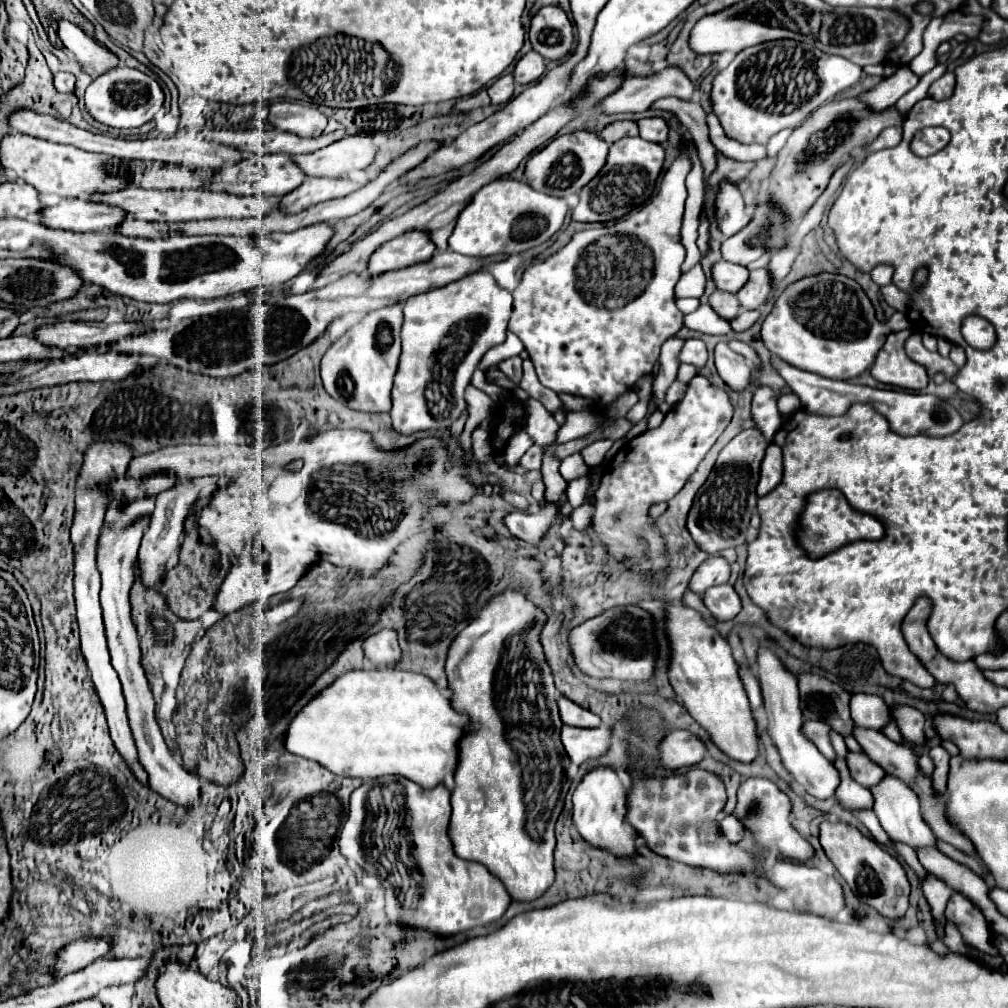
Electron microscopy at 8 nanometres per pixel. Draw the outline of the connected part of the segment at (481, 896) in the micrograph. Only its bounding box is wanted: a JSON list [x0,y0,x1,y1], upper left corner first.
[339,776,511,938]

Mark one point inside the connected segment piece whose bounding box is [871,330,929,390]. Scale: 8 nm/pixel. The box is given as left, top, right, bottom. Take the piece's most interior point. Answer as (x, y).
(892, 366)

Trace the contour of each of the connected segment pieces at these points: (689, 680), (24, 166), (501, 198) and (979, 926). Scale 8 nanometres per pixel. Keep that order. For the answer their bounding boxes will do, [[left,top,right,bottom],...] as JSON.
[[667,602,761,764],[1,134,129,198],[449,178,567,258],[945,894,1001,956]]

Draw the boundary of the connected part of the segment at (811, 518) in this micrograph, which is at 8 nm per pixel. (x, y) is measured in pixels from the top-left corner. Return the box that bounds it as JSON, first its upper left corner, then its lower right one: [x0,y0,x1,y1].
[797,490,883,556]

